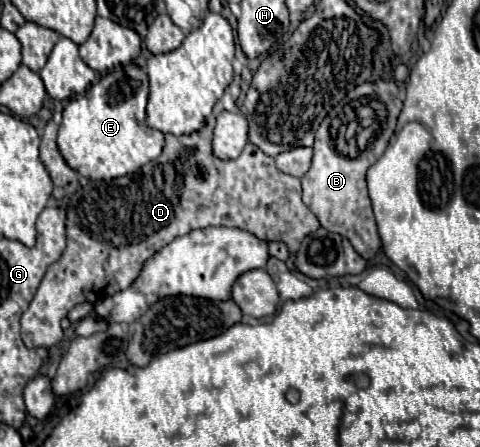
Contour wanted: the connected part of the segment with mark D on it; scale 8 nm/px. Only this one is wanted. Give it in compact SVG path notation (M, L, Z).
M236 75L225 90L222 98L215 104L213 113L200 131L190 135L166 135L166 145L156 163L144 165L138 173L110 179L110 181L92 181L82 179L82 187L68 199L66 205L66 249L62 257L52 263L30 303L22 315L22 341L28 349L34 347L52 347L62 341L62 317L74 305L96 303L104 297L110 297L118 291L128 289L140 275L142 267L150 257L154 257L162 247L172 243L176 237L190 233L192 229L204 227L236 227L256 235L262 241L284 241L290 253L296 253L302 239L314 233L320 223L314 213L302 203L300 179L282 173L274 157L260 151L256 145L246 143L238 159L220 161L214 159L211 151L212 133L217 114L223 110L236 111L236 100L241 92L240 76Z

